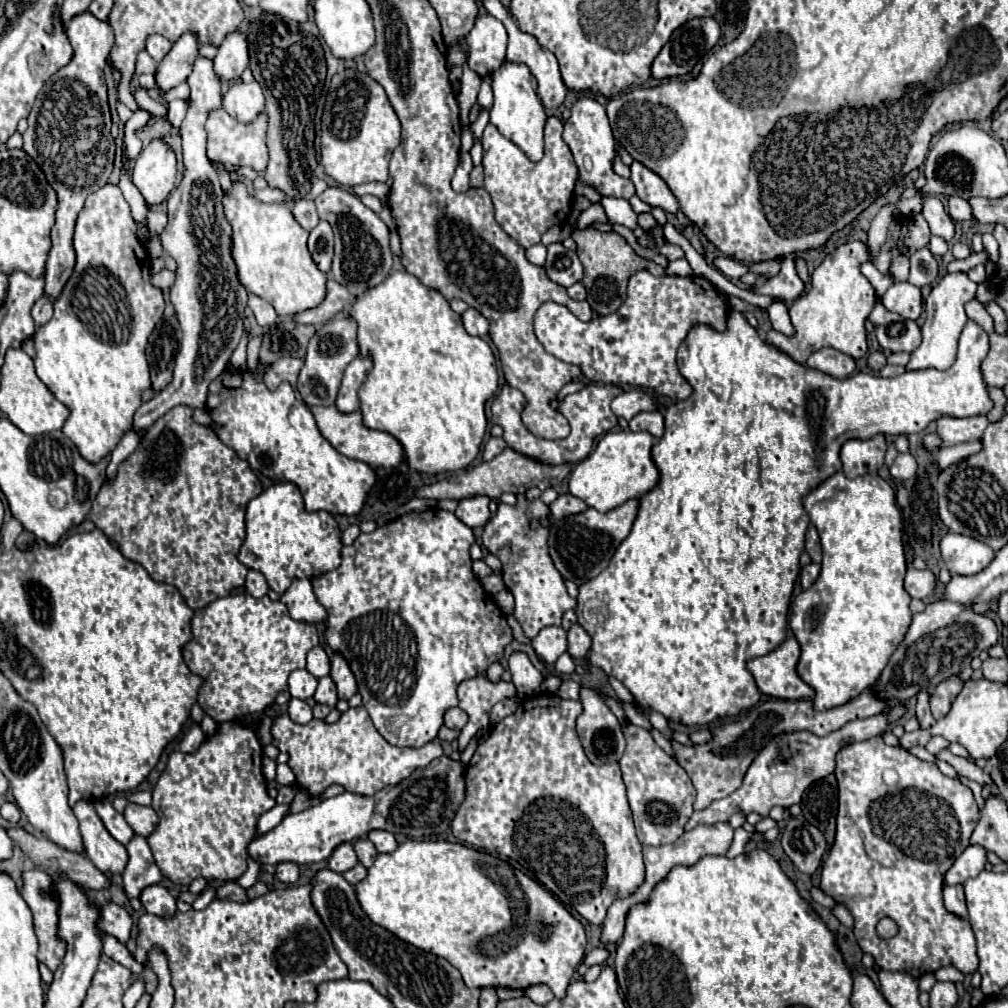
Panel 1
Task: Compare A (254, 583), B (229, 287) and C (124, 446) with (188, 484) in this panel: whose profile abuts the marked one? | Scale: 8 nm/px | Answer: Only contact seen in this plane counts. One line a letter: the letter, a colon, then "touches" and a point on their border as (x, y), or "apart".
A: touches (245, 578)
B: touches (166, 411)
C: touches (123, 460)

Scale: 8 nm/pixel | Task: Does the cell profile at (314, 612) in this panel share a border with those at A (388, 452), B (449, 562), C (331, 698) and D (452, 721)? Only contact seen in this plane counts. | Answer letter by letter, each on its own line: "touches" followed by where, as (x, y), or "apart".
A: apart
B: touches (319, 601)
C: apart
D: apart

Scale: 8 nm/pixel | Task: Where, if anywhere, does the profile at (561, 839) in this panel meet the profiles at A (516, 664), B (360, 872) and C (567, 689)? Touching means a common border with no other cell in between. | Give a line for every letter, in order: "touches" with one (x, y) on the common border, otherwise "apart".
A: touches (530, 698)
B: apart
C: touches (566, 698)

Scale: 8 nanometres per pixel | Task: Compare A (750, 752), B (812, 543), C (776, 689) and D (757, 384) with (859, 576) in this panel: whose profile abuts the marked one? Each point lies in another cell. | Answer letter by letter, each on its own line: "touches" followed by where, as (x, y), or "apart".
A: touches (842, 703)
B: touches (819, 540)
C: touches (797, 664)
D: touches (813, 488)

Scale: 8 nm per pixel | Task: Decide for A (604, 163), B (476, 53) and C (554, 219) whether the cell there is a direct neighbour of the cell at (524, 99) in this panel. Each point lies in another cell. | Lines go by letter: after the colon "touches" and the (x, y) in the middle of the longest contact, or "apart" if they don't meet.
A: apart
B: touches (498, 67)
C: touches (519, 147)

